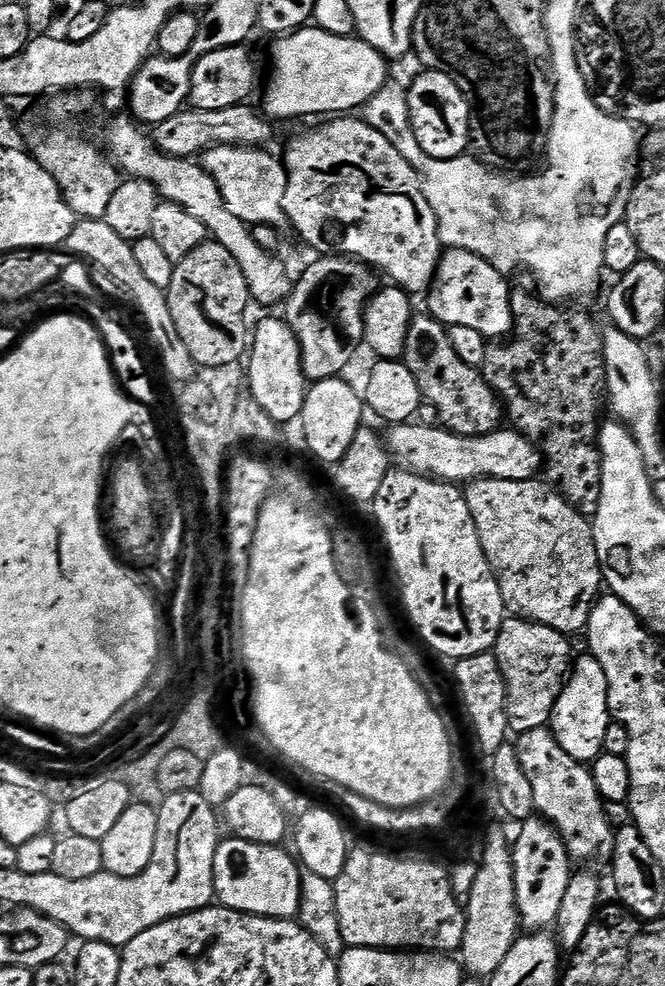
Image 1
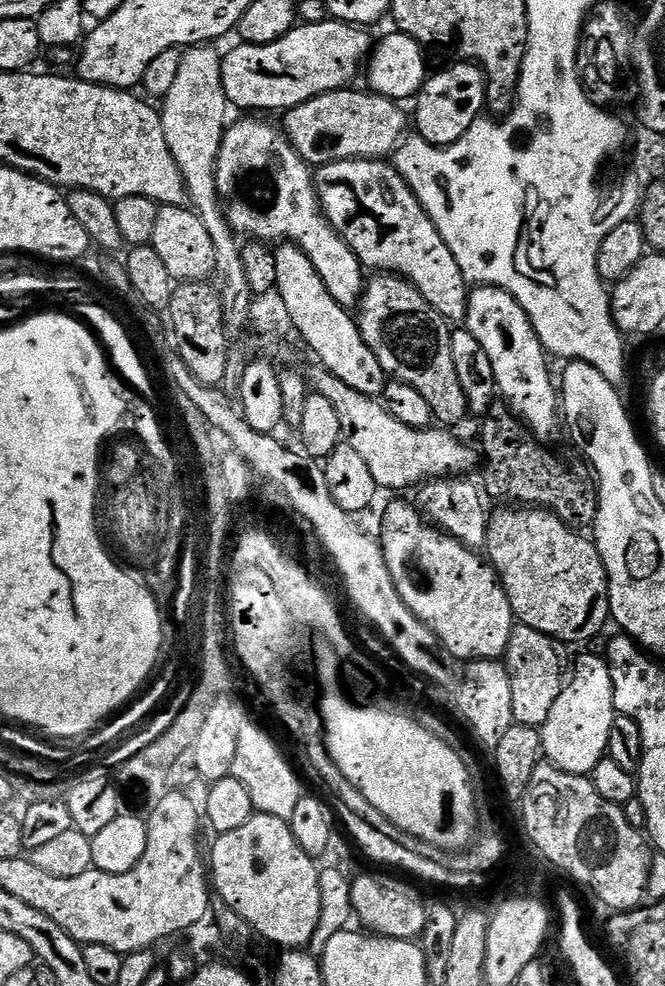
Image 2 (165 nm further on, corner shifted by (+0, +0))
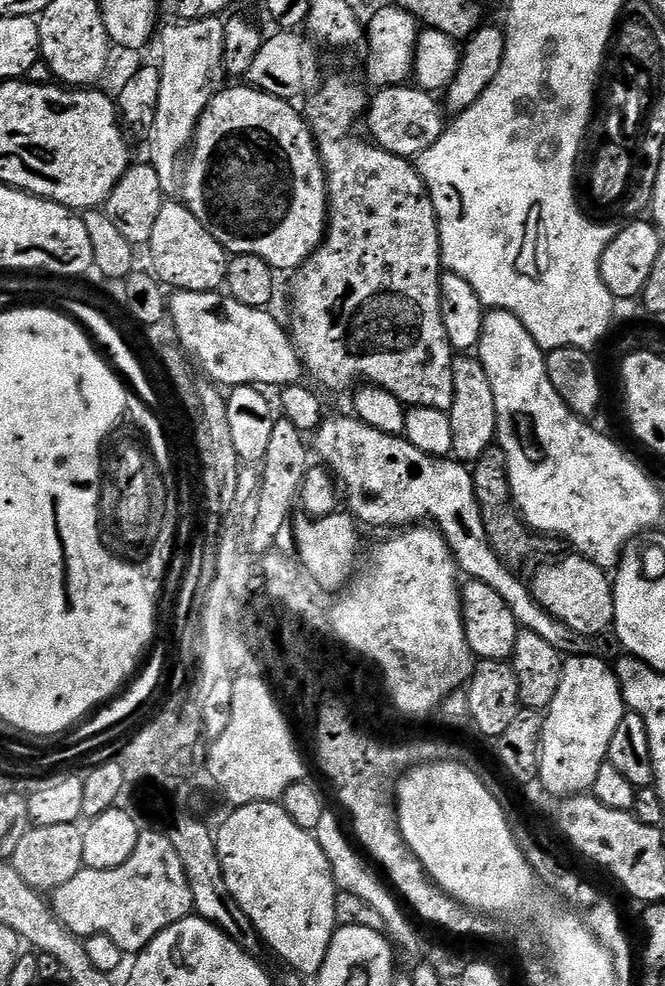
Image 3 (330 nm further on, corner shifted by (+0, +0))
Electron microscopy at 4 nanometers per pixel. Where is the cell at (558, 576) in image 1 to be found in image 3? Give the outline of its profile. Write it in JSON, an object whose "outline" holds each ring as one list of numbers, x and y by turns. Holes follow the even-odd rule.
{"outline":[[571,554,561,564,548,564,536,572,536,577,530,580,532,596,542,607,560,622,566,622,570,630,578,630,578,634,593,638,611,629,614,624,614,594,612,593,613,581,605,569,598,567,594,562,579,554]]}

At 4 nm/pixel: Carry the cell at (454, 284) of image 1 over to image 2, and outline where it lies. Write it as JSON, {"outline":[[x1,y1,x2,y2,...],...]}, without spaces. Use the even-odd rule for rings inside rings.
{"outline":[[476,286,469,291,463,323,489,356,490,366,494,366,496,390,503,403,512,409,533,436,545,438,550,435,556,428,556,420,558,424,558,392,548,373,549,357,522,306,518,306,506,290]]}

